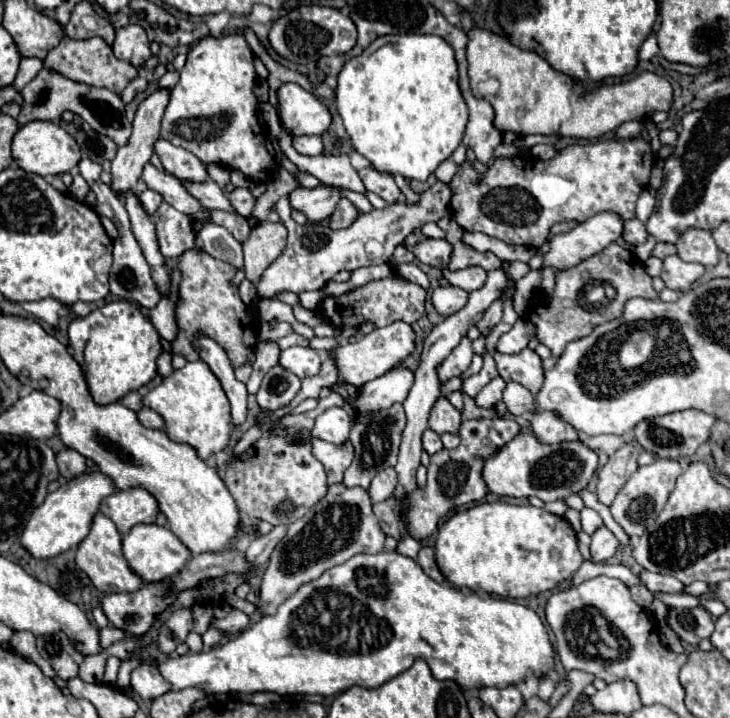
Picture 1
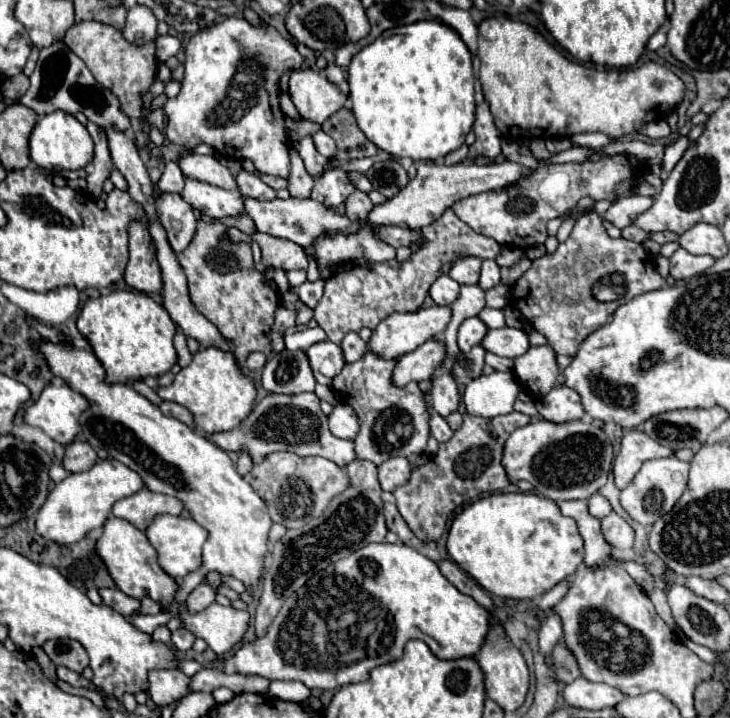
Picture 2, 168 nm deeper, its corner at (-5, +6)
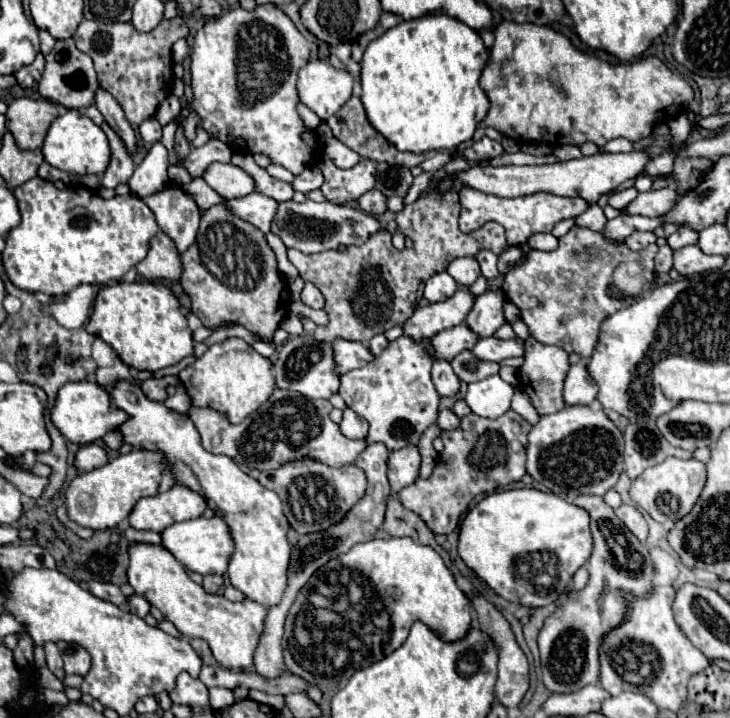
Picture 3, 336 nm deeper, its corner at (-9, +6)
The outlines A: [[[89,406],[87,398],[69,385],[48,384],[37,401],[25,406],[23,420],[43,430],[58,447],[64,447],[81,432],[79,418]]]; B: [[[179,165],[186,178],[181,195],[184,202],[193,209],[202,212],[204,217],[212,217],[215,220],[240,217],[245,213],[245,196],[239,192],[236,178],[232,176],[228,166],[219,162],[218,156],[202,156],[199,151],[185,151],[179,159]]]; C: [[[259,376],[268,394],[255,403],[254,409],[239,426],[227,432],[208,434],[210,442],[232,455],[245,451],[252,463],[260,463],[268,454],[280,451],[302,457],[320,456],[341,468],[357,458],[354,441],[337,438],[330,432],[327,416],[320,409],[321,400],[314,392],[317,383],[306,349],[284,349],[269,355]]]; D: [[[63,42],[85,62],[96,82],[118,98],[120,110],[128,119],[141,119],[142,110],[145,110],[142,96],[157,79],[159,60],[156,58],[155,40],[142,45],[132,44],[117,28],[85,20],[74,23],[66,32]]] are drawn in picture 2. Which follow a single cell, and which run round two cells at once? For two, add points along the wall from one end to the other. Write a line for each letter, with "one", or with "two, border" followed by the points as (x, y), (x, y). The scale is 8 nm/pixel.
A: one
B: two, border (186, 178), (204, 181), (225, 189), (237, 189)
C: two, border (313, 392), (302, 391), (293, 394), (268, 393)
D: one

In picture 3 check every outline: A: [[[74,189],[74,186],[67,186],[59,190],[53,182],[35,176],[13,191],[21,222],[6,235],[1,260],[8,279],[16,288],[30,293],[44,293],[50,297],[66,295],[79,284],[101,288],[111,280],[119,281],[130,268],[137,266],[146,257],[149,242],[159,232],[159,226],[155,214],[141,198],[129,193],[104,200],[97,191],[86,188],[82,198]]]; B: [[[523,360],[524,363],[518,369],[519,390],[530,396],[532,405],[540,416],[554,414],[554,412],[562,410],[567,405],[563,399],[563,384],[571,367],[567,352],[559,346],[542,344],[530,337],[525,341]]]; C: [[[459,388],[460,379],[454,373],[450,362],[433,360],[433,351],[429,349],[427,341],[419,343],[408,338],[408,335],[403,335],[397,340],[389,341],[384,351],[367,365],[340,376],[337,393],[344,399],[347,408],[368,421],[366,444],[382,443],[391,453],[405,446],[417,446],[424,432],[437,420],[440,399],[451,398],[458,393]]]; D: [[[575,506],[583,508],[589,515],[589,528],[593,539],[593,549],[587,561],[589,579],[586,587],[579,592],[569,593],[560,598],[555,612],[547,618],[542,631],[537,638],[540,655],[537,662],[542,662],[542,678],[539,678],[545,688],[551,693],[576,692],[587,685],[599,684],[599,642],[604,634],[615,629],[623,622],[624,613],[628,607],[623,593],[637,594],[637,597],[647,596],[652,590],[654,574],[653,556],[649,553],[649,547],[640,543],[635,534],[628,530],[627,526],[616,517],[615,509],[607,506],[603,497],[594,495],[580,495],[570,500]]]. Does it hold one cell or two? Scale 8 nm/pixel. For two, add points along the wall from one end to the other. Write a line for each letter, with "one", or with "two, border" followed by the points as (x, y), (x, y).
A: one
B: one
C: two, border (435, 360), (430, 367), (430, 379), (441, 397)
D: one

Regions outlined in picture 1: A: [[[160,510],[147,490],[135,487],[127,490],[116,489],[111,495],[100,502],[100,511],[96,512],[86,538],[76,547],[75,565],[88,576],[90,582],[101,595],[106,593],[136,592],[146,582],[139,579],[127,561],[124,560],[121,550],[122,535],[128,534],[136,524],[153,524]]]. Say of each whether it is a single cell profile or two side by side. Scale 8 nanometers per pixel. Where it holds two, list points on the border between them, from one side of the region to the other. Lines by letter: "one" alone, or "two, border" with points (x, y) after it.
A: two, border (99, 511), (104, 513), (114, 523), (121, 535)

